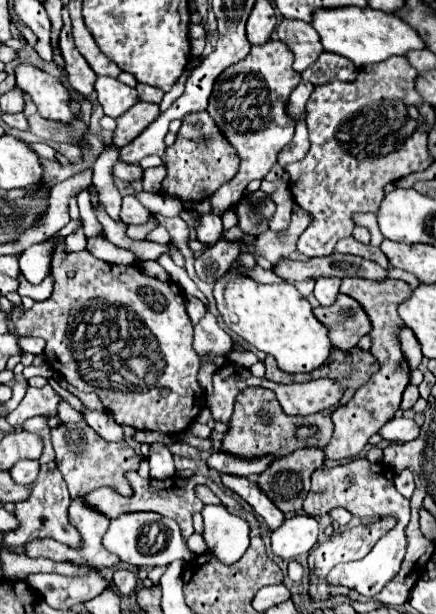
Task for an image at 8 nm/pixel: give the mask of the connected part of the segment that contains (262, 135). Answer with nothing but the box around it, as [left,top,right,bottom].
[207,40,301,214]

